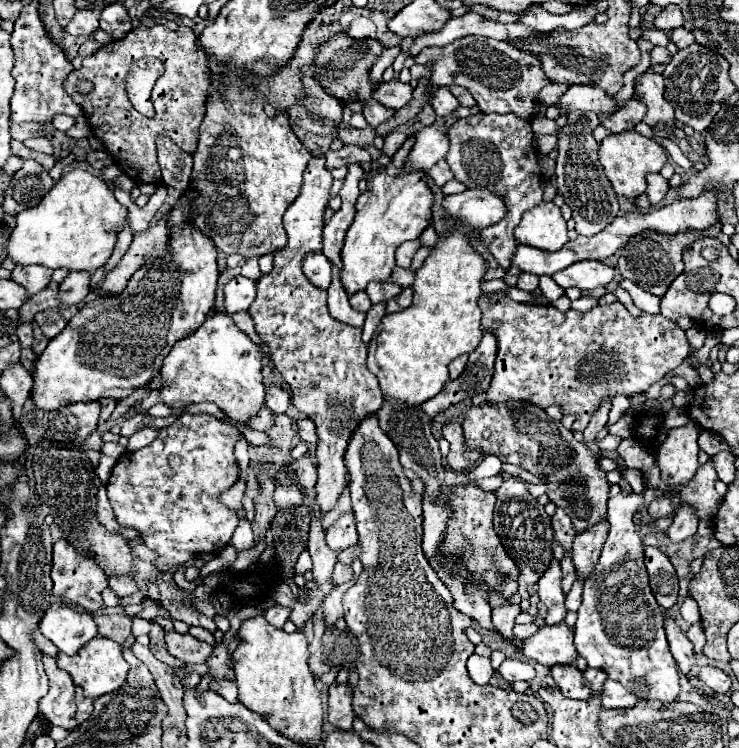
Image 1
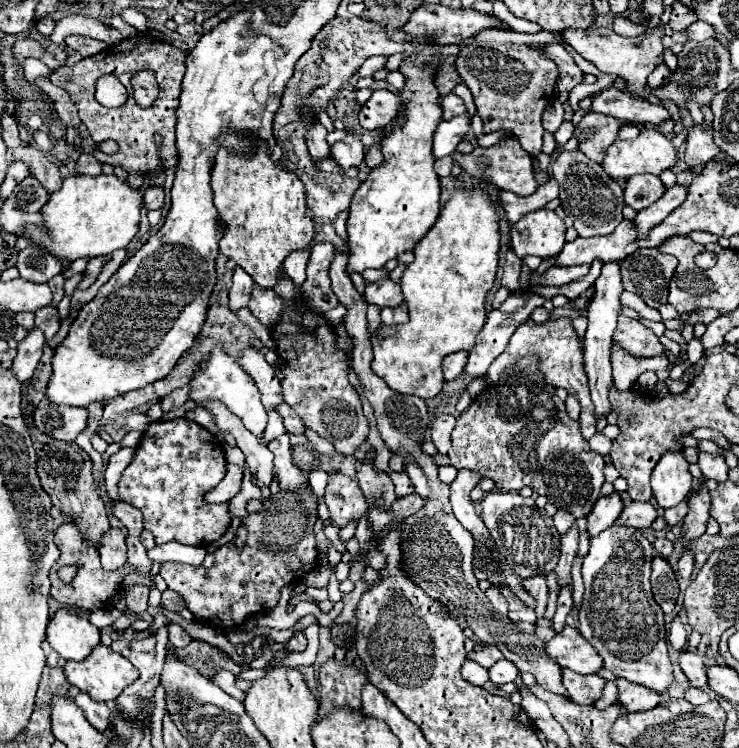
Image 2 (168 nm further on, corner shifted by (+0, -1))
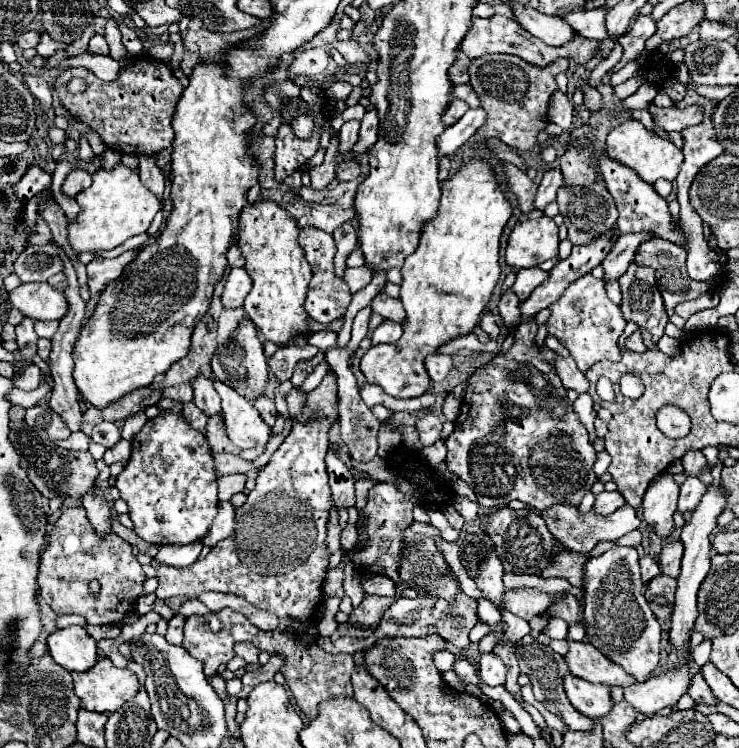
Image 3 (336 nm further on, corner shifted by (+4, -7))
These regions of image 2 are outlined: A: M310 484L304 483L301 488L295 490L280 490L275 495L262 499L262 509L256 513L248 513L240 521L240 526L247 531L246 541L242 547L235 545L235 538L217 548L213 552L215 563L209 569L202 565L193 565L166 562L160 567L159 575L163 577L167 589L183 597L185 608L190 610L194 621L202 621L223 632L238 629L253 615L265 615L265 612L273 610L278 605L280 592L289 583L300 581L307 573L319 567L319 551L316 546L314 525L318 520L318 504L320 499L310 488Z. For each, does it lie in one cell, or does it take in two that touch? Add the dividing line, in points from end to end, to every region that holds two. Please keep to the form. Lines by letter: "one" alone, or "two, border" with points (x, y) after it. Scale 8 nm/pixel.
A: one

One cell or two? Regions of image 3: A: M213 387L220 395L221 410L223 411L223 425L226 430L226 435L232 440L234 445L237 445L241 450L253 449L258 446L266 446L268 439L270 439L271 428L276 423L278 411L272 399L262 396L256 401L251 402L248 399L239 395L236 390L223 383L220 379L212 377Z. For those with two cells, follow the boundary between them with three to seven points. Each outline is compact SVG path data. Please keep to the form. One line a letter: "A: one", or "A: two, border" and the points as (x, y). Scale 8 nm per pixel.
A: two, border (253, 402), (261, 418), (270, 428)

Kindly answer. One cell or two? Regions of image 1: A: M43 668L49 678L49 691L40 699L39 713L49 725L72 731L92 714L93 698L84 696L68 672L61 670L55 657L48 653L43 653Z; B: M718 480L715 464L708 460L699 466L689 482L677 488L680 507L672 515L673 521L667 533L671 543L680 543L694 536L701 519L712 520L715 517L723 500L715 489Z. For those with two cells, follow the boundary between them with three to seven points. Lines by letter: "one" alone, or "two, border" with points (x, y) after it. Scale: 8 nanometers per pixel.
A: two, border (76, 688), (74, 691), (76, 708), (73, 719), (78, 724)
B: two, border (680, 503), (686, 502), (691, 504), (700, 519)

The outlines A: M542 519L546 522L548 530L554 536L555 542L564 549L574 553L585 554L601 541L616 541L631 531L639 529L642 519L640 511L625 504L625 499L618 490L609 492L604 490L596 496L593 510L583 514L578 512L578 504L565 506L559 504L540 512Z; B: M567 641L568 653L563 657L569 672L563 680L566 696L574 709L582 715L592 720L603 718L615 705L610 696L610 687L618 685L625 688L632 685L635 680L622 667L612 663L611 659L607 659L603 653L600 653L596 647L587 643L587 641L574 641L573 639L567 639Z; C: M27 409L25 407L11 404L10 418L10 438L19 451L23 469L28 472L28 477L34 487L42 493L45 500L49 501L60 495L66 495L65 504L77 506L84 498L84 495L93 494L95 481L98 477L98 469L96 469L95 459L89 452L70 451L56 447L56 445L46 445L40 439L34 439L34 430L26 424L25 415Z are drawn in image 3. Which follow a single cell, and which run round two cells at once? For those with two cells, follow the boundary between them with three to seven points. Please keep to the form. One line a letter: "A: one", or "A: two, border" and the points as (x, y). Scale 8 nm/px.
A: two, border (625, 504), (622, 504), (606, 516), (597, 514), (592, 510)
B: two, border (569, 674), (573, 674), (584, 681), (605, 683), (610, 686)
C: one

